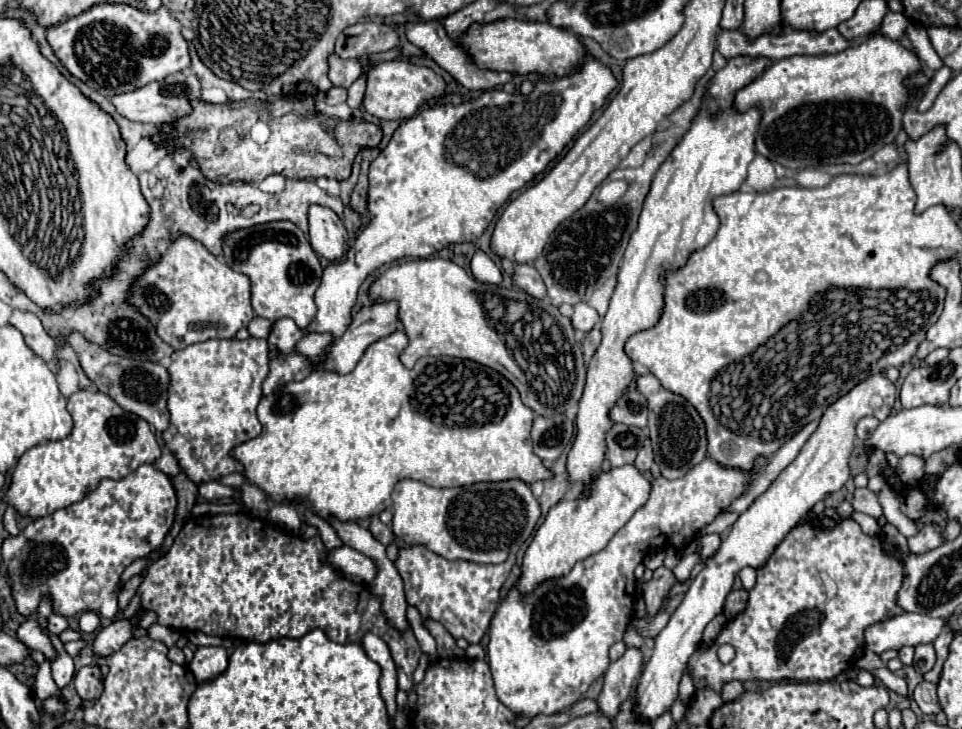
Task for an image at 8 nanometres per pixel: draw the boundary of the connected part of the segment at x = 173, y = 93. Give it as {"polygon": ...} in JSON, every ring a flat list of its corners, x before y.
{"polygon":[[183,73,169,75,167,79,163,79,159,83,157,81,149,83,131,93,121,93,121,95,109,97,109,101,113,103,113,107,117,109,119,115,127,117,129,121,155,123,155,125,173,123,175,119,179,119,179,115,191,113,191,107,189,107,191,99,201,99,201,83,199,83,197,75,183,75]]}

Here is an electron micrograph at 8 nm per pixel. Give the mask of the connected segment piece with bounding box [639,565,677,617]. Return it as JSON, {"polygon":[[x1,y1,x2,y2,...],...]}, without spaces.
{"polygon":[[665,565,653,571,653,579,651,579,651,581,639,581,639,591,641,591,641,595,645,597,649,617,653,617,653,615,659,611,663,599,667,597,667,593,669,593,671,587,675,585,675,581,677,581,677,579,673,577,671,569,667,569]]}

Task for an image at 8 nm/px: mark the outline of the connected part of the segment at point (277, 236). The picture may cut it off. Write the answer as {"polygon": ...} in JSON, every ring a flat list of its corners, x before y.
{"polygon":[[275,221,255,225,227,235,223,245,225,263,251,279,251,301,259,317,277,321,289,317,299,329,307,329,315,317,315,289,321,283,323,267,317,253,311,249,307,235,291,221]]}

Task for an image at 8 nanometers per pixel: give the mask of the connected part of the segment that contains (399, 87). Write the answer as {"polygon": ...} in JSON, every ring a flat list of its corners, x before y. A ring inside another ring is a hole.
{"polygon":[[363,61,363,67,367,69,365,109,377,119,409,119,423,103,445,93,445,81,429,67,419,67,409,61,383,61,375,67,369,67,369,63]]}

